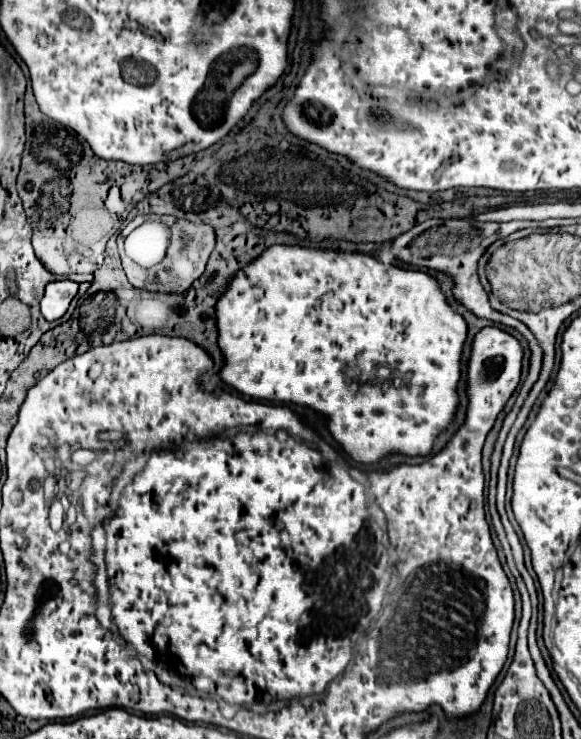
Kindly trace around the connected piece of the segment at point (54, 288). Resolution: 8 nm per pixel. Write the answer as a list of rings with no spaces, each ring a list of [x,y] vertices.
[[[59,280],[59,282],[47,284],[45,294],[41,298],[43,318],[49,322],[59,320],[67,312],[73,296],[77,294],[77,288],[79,288],[79,284],[71,282],[71,280]]]

